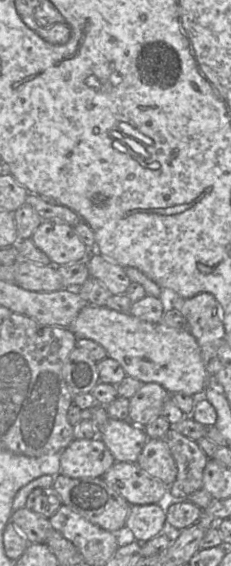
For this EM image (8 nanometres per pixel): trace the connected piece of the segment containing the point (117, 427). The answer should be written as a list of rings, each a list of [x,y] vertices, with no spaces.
[[[109,418],[98,437],[117,462],[136,463],[149,437],[144,428],[130,421]]]

